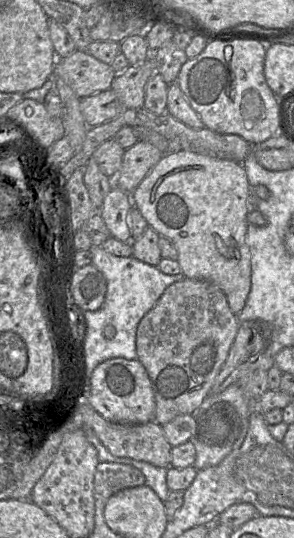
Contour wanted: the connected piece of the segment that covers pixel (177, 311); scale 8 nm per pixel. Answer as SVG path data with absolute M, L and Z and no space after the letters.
M185 278L169 285L153 308L140 320L136 331L137 359L151 380L155 403L155 419L160 425L178 415L192 414L210 394L210 389L226 361L239 328L237 316L230 310L224 292L215 284Z

